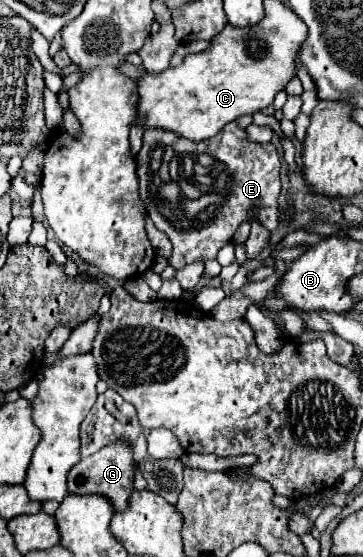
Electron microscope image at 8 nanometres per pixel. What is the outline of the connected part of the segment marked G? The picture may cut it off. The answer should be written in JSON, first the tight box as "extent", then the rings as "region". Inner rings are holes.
{"extent":[67,442,135,510],"region":[[[115,442],[101,448],[101,452],[95,452],[93,456],[79,460],[79,464],[75,464],[67,476],[67,488],[69,494],[105,496],[109,498],[115,510],[125,510],[125,506],[129,504],[129,494],[133,490],[133,472],[135,472],[135,462],[131,458],[131,448],[125,446],[125,442]]]}

